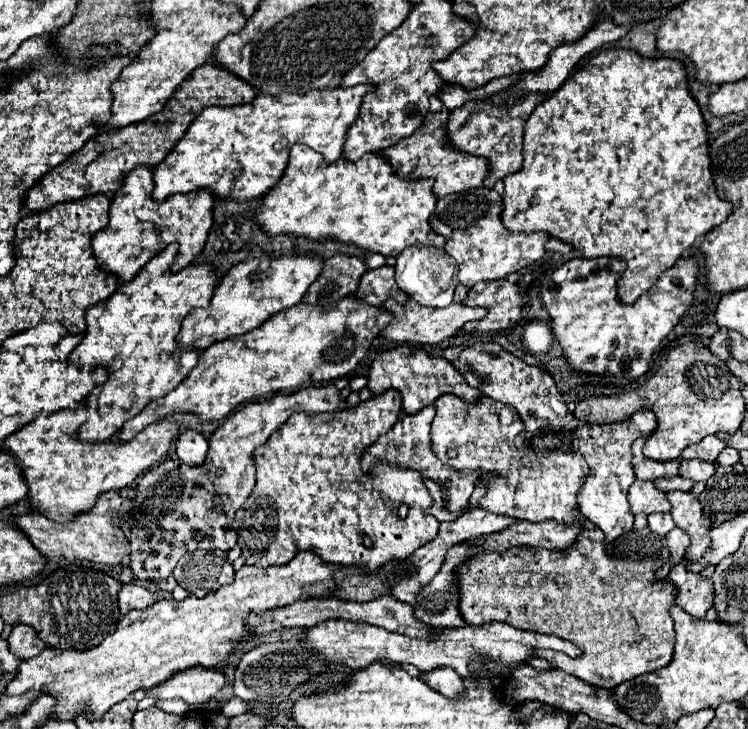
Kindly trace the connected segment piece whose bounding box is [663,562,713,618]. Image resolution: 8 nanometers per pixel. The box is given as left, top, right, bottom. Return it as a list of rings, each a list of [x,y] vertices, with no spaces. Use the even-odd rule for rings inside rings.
[[[681,562],[675,568],[671,568],[663,582],[671,584],[677,590],[675,604],[679,608],[683,608],[693,618],[705,618],[713,600],[713,586],[709,580],[701,578],[699,574],[687,572],[685,562]]]

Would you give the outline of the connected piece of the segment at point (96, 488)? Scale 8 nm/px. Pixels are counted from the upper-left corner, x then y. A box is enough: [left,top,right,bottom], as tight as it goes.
[5,404,181,522]

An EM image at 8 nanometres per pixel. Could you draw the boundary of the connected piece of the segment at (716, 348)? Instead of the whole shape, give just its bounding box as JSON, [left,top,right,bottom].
[709,330,731,360]

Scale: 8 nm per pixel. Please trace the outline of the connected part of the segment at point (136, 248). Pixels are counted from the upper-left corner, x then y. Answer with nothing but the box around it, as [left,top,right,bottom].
[91,168,217,282]

